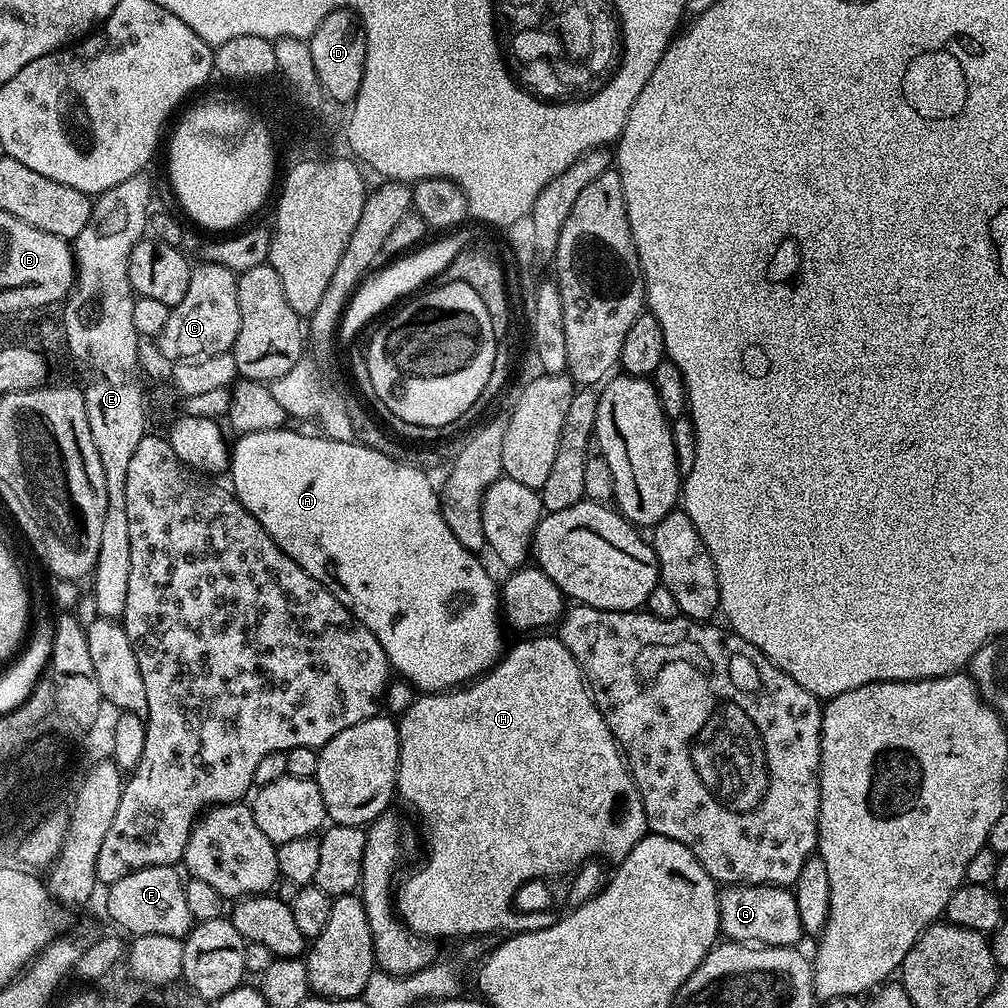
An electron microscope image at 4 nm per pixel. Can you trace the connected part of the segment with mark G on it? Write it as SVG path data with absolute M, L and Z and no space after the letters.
M730 884L719 889L718 910L720 931L729 941L747 942L765 948L790 948L799 945L802 937L796 897L787 887L775 884Z

